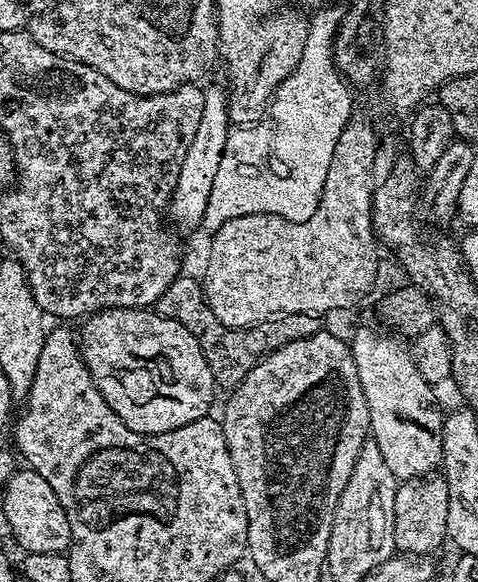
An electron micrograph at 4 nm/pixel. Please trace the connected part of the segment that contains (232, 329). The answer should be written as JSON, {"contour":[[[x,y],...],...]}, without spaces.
{"contour":[[[198,277],[175,278],[173,284],[169,284],[165,292],[161,292],[154,309],[162,318],[177,320],[185,324],[189,332],[193,332],[197,344],[201,344],[201,352],[205,352],[205,360],[209,360],[216,387],[223,389],[224,386],[224,391],[227,392],[240,386],[245,376],[249,376],[249,372],[253,372],[253,368],[257,368],[259,362],[273,352],[285,348],[285,344],[293,344],[293,340],[305,340],[305,336],[313,336],[321,330],[321,318],[318,314],[278,314],[275,318],[267,318],[256,326],[246,328],[221,324],[221,320],[213,316],[213,308],[209,308],[203,283]]]}

